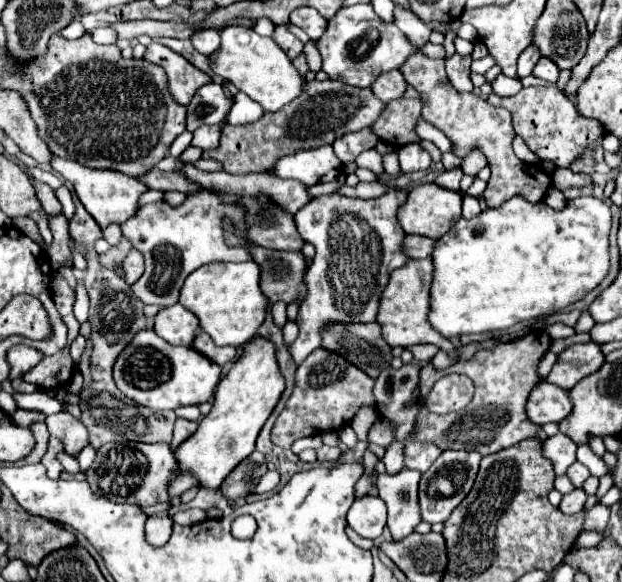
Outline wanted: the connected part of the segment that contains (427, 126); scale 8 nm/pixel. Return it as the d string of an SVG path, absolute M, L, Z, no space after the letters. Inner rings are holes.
M423 117L417 119L417 135L421 135L421 139L427 139L431 143L435 143L441 151L449 151L451 153L451 141L431 123L427 123Z

